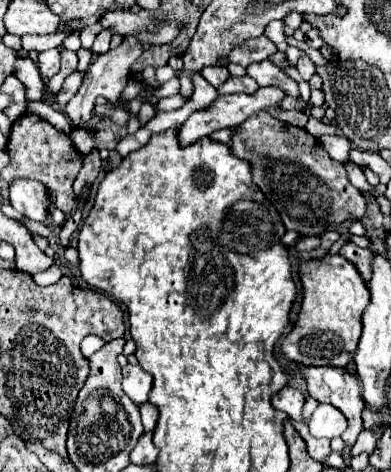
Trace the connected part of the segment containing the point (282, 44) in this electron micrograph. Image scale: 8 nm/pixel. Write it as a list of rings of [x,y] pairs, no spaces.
[[[274,20],[274,22],[270,22],[268,26],[266,26],[266,30],[264,30],[264,36],[270,40],[270,42],[274,42],[276,44],[276,48],[278,48],[278,52],[286,52],[286,36],[284,36],[284,22],[282,20]]]

